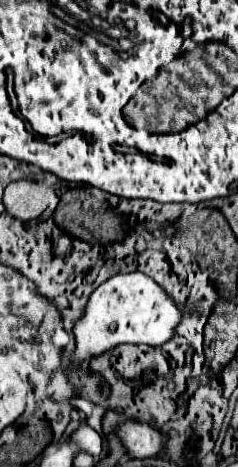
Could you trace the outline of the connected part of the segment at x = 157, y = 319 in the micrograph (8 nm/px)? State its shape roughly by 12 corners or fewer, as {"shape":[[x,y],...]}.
{"shape":[[142,272],[112,276],[74,326],[70,364],[160,346],[178,306]]}

